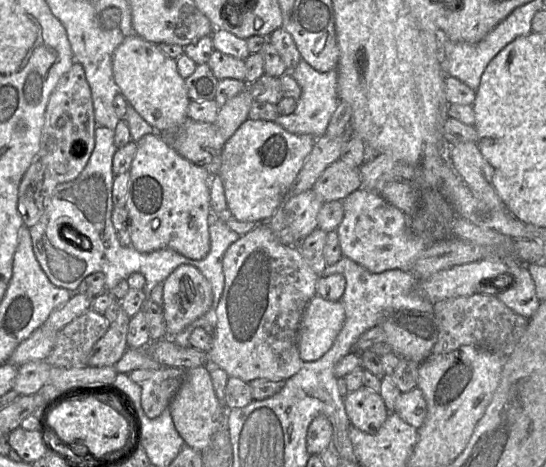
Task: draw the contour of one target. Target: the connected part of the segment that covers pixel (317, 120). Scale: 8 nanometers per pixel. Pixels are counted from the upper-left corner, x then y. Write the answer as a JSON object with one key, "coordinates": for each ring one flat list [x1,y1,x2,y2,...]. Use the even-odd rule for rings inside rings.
{"coordinates":[[301,59,290,71,291,76,301,87,301,95,293,113,279,115,274,122,292,134,308,134,315,139,325,134,329,120,335,112,339,98,337,94,337,71,318,72]]}

